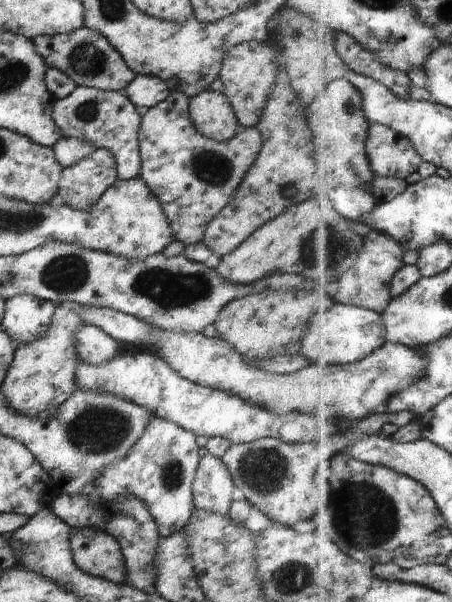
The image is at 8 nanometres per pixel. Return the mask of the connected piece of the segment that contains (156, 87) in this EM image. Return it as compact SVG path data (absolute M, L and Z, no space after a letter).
M136 75L136 78L126 86L124 93L136 106L152 108L168 98L170 91L168 83L162 78Z

